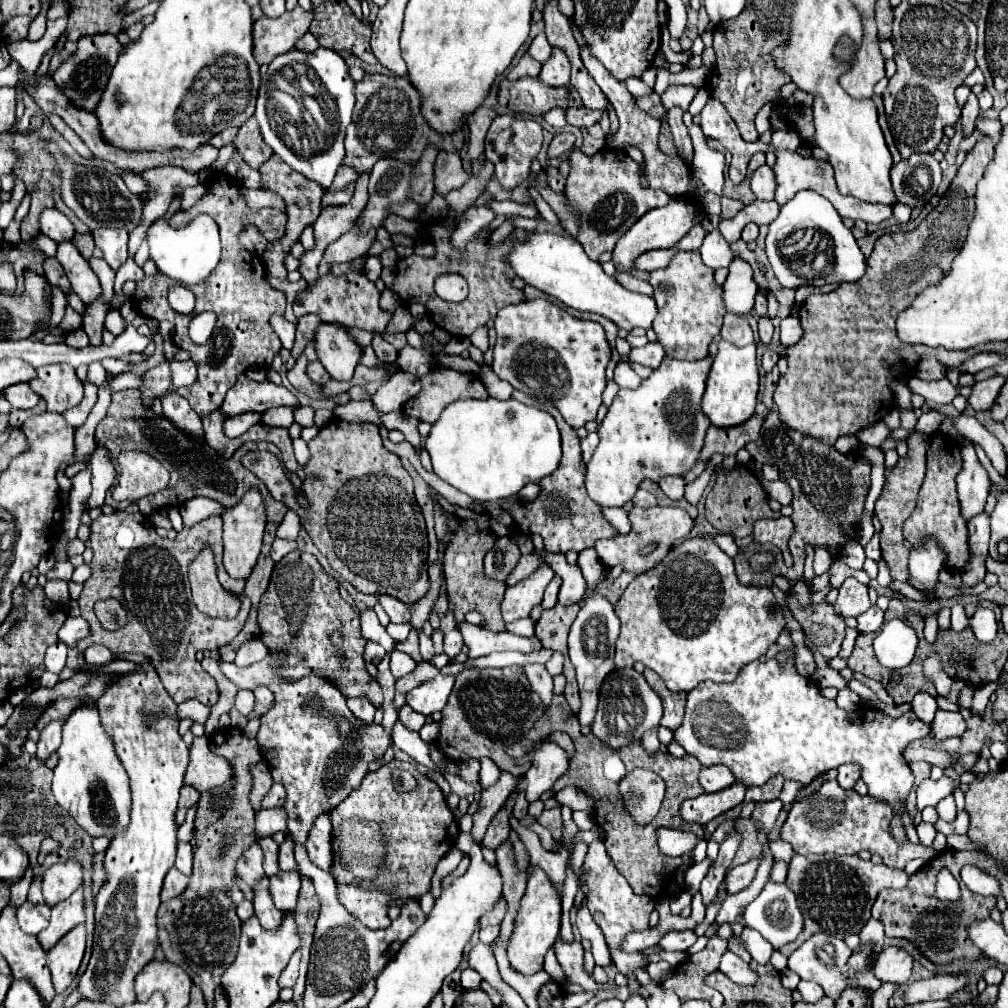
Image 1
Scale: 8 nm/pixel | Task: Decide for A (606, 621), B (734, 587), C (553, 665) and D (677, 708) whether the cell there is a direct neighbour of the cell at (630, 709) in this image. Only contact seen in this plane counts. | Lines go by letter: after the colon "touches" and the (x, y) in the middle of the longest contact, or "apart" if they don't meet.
A: touches (598, 695)
B: touches (624, 668)
C: apart
D: touches (656, 694)

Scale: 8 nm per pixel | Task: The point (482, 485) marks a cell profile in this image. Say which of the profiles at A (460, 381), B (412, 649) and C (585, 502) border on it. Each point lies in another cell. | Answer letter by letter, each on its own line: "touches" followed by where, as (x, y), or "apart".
A: touches (457, 400)
B: apart
C: touches (560, 442)

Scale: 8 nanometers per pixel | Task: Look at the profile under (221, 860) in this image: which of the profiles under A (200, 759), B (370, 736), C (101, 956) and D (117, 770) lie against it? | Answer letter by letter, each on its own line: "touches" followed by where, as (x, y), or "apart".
A: touches (226, 760)
B: touches (259, 749)
C: touches (156, 923)
D: apart

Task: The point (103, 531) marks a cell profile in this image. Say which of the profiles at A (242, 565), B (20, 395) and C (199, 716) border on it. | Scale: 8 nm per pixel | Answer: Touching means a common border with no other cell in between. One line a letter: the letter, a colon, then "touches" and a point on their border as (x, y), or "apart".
A: touches (223, 552)
B: apart
C: touches (196, 700)

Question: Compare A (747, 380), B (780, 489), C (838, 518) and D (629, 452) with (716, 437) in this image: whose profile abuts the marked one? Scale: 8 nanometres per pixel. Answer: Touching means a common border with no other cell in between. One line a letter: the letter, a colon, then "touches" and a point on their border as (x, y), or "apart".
A: touches (731, 426)
B: apart
C: touches (758, 433)
D: touches (703, 442)

